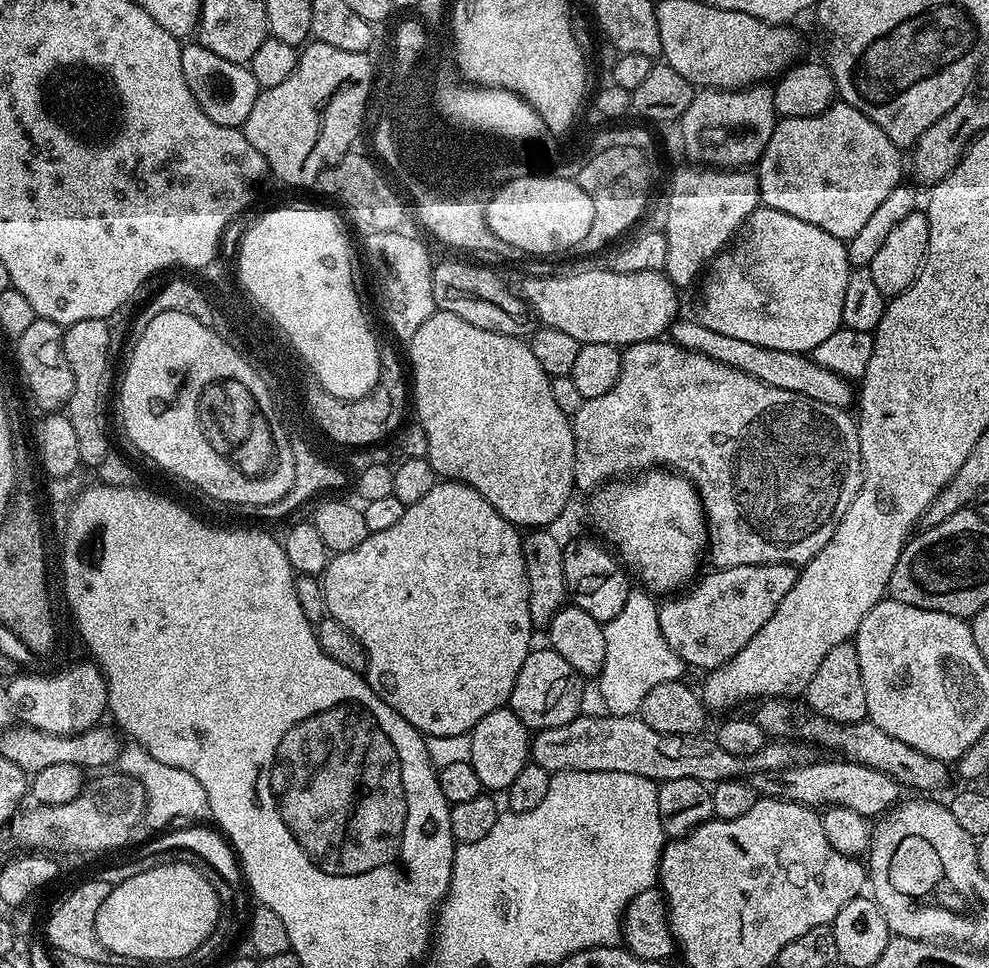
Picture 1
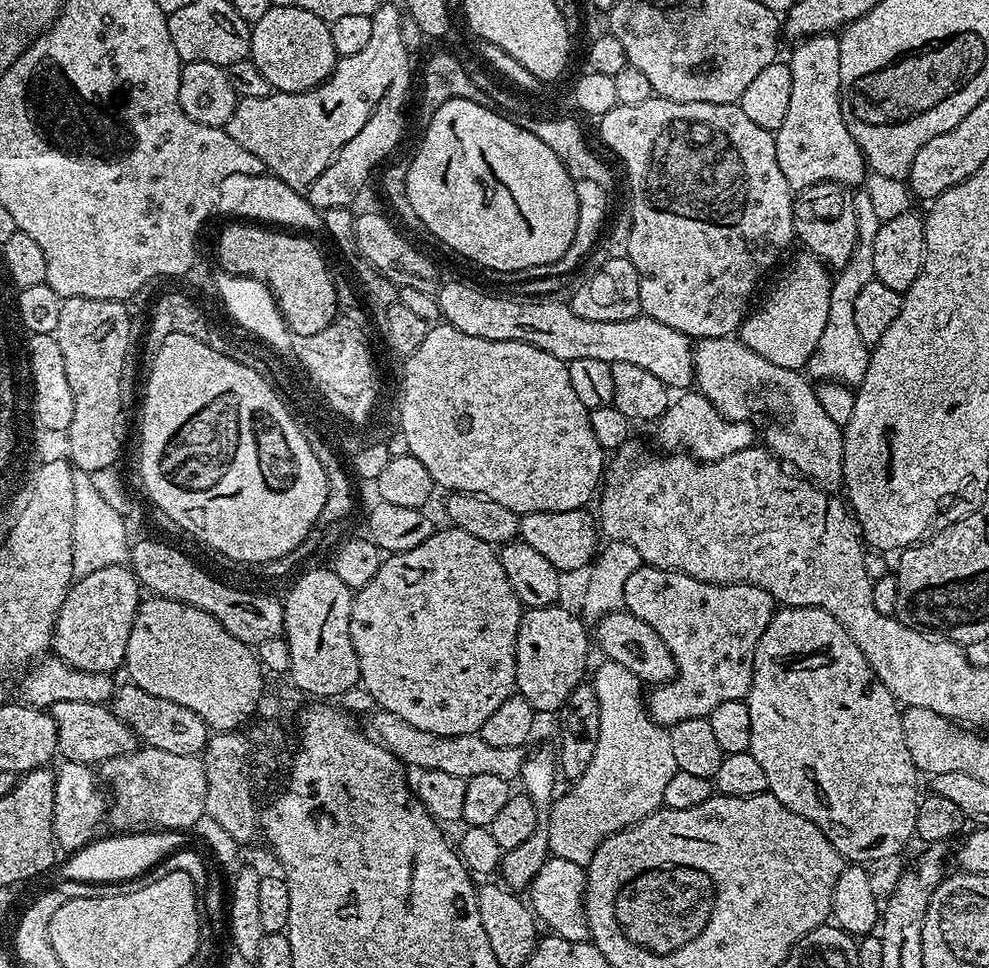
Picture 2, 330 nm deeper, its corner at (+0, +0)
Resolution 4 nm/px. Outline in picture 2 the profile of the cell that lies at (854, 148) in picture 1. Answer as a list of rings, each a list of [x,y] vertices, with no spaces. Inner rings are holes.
[[[832,34],[810,36],[793,48],[792,57],[786,60],[790,70],[790,106],[782,126],[774,133],[778,166],[782,166],[786,182],[796,194],[815,184],[863,185],[864,155],[842,118],[839,39]]]

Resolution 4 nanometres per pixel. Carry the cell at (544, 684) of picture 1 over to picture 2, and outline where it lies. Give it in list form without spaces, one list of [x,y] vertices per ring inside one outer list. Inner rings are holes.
[[[551,604],[545,608],[530,608],[521,615],[520,625],[518,626],[518,638],[516,639],[516,686],[515,691],[526,698],[526,702],[530,702],[530,706],[536,708],[537,713],[544,714],[544,712],[552,712],[552,714],[559,713],[560,707],[566,702],[566,698],[570,698],[570,694],[575,690],[579,684],[585,679],[584,671],[588,668],[588,644],[590,648],[590,632],[584,629],[585,621],[581,619],[575,612],[571,612],[568,608],[560,608],[556,604]]]

